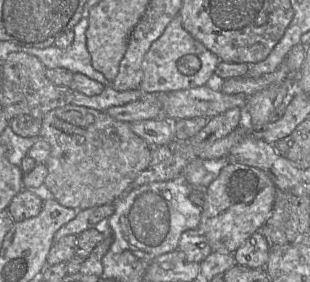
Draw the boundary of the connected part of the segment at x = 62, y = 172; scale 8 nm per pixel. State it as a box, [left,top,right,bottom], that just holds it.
[39,104,152,210]

